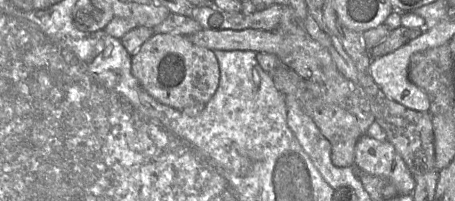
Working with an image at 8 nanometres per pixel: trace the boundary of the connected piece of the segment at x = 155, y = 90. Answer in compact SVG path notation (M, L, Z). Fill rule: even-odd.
M154 34L132 55L132 74L157 101L177 110L207 104L219 86L220 70L212 50L194 45L188 36Z

